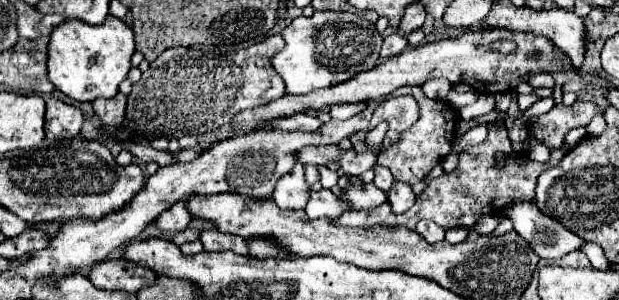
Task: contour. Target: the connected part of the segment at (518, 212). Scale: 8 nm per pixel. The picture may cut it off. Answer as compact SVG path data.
M510 203L504 213L514 223L514 231L528 241L532 251L542 259L558 259L582 247L582 239L572 235L558 221L546 217L534 203Z

